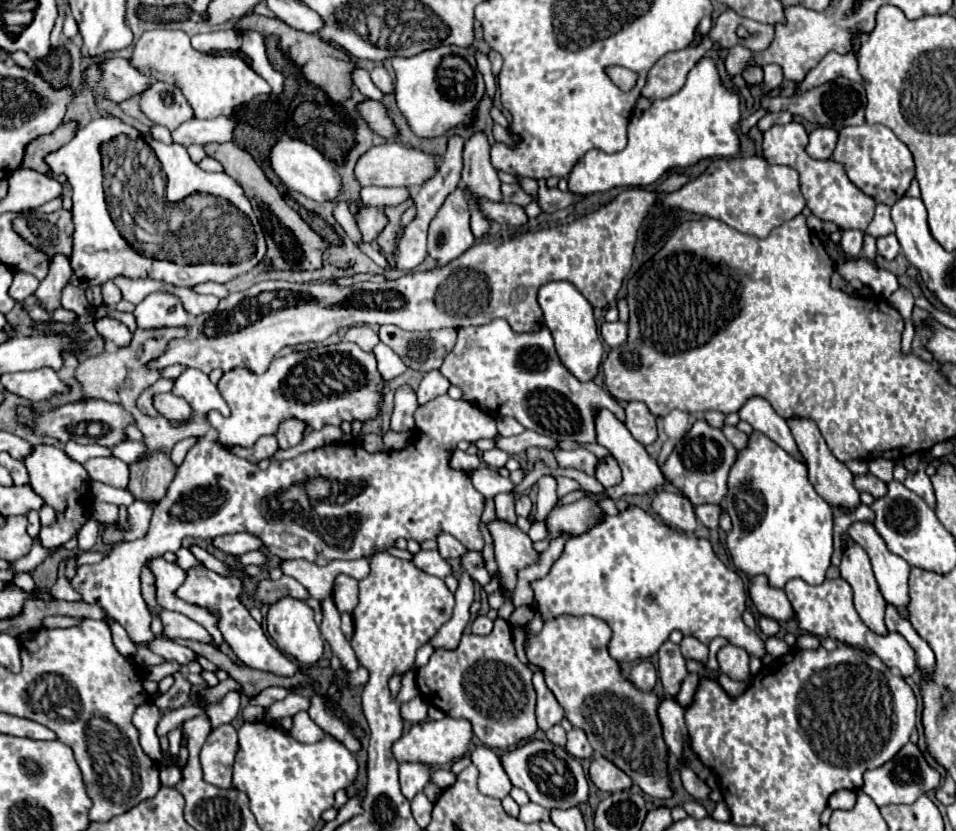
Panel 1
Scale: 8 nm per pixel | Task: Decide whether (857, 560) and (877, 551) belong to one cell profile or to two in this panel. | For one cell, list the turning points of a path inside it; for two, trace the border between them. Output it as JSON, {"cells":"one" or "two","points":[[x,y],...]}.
{"cells":"two","points":[[848,539],[855,541],[868,554],[873,569],[873,576],[876,576],[877,588],[880,588],[881,596],[884,596],[887,604]]}

